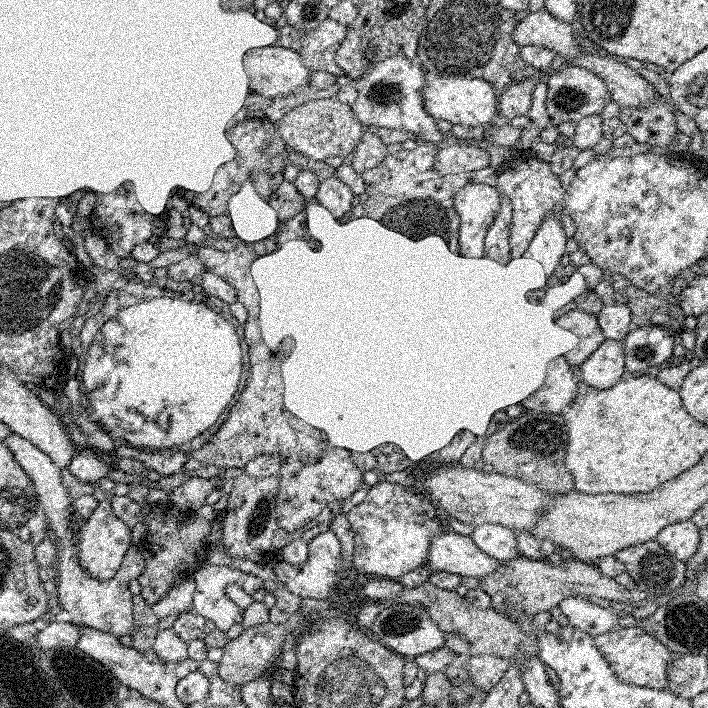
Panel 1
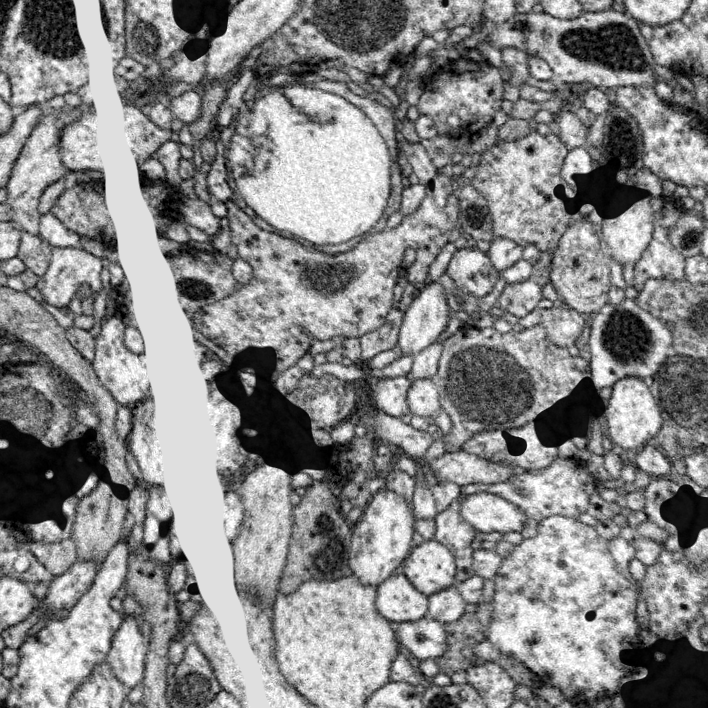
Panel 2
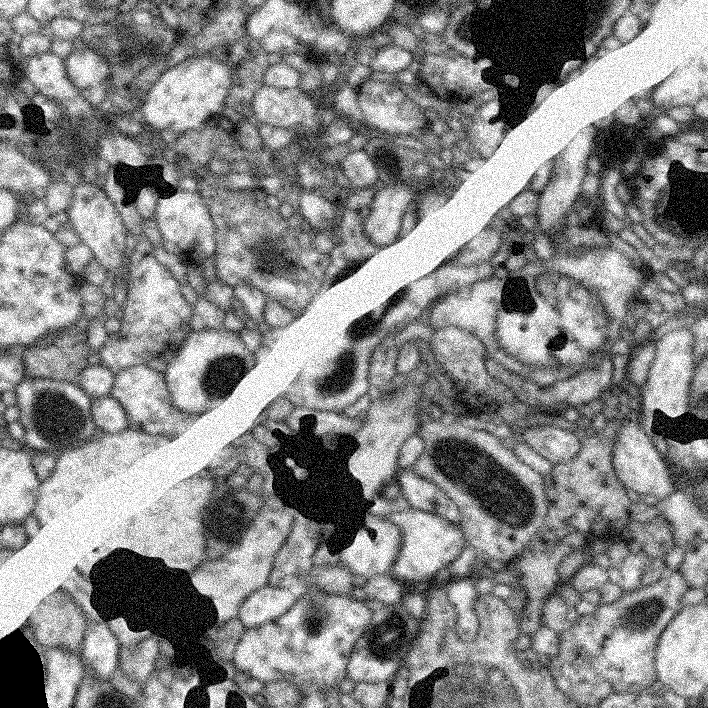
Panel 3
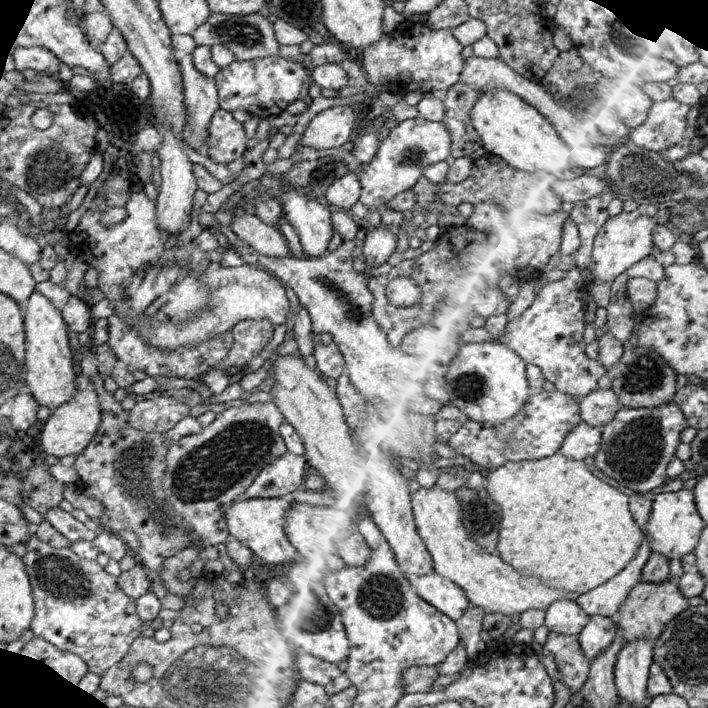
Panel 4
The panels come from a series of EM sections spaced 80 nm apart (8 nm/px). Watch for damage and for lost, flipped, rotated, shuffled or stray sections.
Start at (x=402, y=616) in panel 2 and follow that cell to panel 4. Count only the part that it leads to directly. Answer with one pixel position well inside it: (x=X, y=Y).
(x=583, y=442)

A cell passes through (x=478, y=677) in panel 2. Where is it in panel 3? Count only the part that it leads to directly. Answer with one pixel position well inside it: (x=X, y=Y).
(x=3, y=374)

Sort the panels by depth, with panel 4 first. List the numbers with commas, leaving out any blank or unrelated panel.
4, 3, 1, 2

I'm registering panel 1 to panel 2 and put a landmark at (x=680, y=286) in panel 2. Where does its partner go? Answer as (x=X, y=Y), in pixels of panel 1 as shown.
(x=352, y=30)

